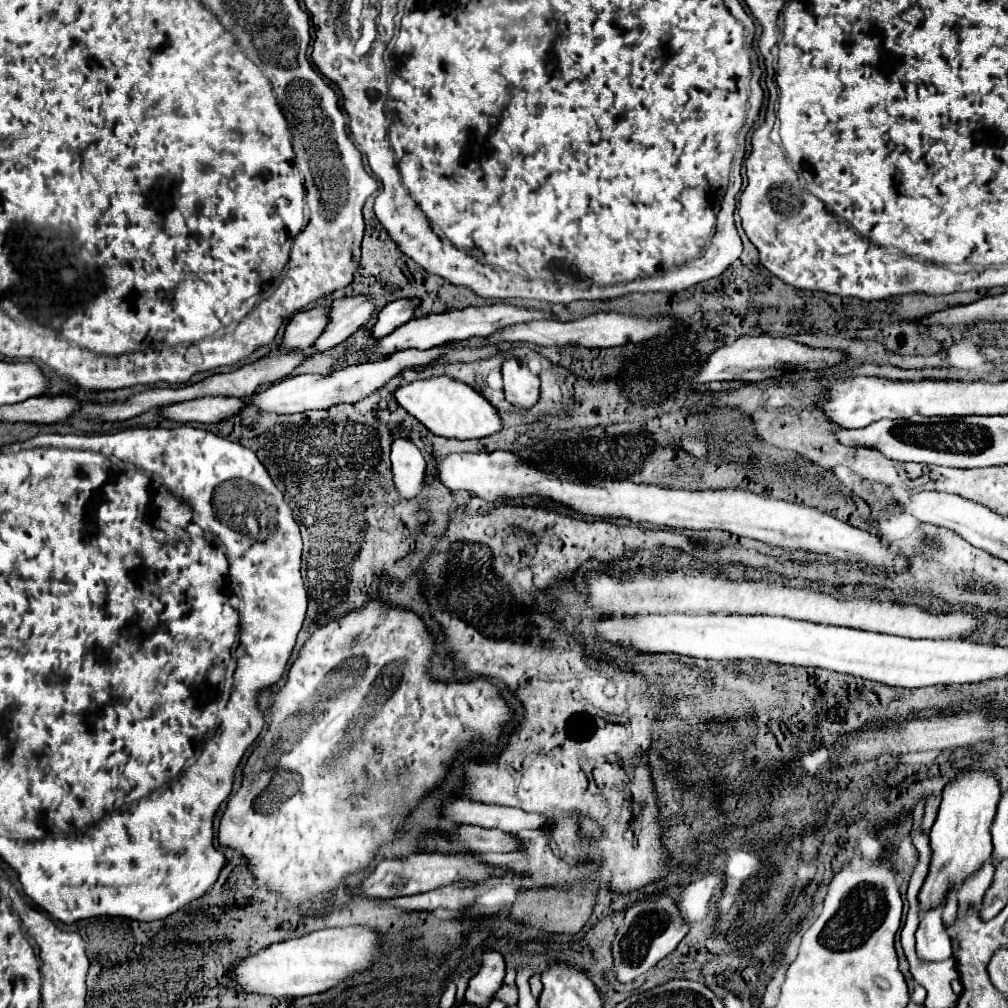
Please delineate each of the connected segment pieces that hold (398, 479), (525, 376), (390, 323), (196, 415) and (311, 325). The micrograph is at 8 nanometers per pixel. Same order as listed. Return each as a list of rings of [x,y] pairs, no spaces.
[[[402,435],[394,437],[392,443],[392,473],[394,473],[394,485],[400,491],[402,497],[412,499],[420,493],[422,481],[424,481],[424,457],[420,449]]]
[[[510,357],[502,365],[504,393],[512,405],[532,407],[538,401],[538,377],[518,359]]]
[[[398,299],[398,301],[388,303],[378,315],[378,321],[372,329],[372,337],[380,339],[380,337],[392,333],[396,327],[408,323],[414,317],[416,307],[418,307],[416,299]]]
[[[202,397],[166,405],[160,409],[160,417],[178,423],[216,423],[236,415],[244,405],[238,397]]]
[[[322,305],[322,307],[314,307],[314,309],[300,311],[298,315],[294,315],[294,319],[286,327],[282,347],[302,349],[302,347],[312,345],[330,323],[330,317],[328,317],[330,309],[332,305]]]

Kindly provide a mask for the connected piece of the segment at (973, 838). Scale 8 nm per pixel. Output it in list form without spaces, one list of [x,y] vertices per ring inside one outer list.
[[[970,769],[960,771],[942,791],[942,803],[938,809],[936,823],[930,831],[932,845],[932,865],[930,873],[920,889],[920,905],[936,907],[944,901],[948,889],[956,887],[956,883],[976,869],[992,855],[992,839],[990,825],[996,815],[996,807],[1000,801],[1000,781],[990,769]]]

